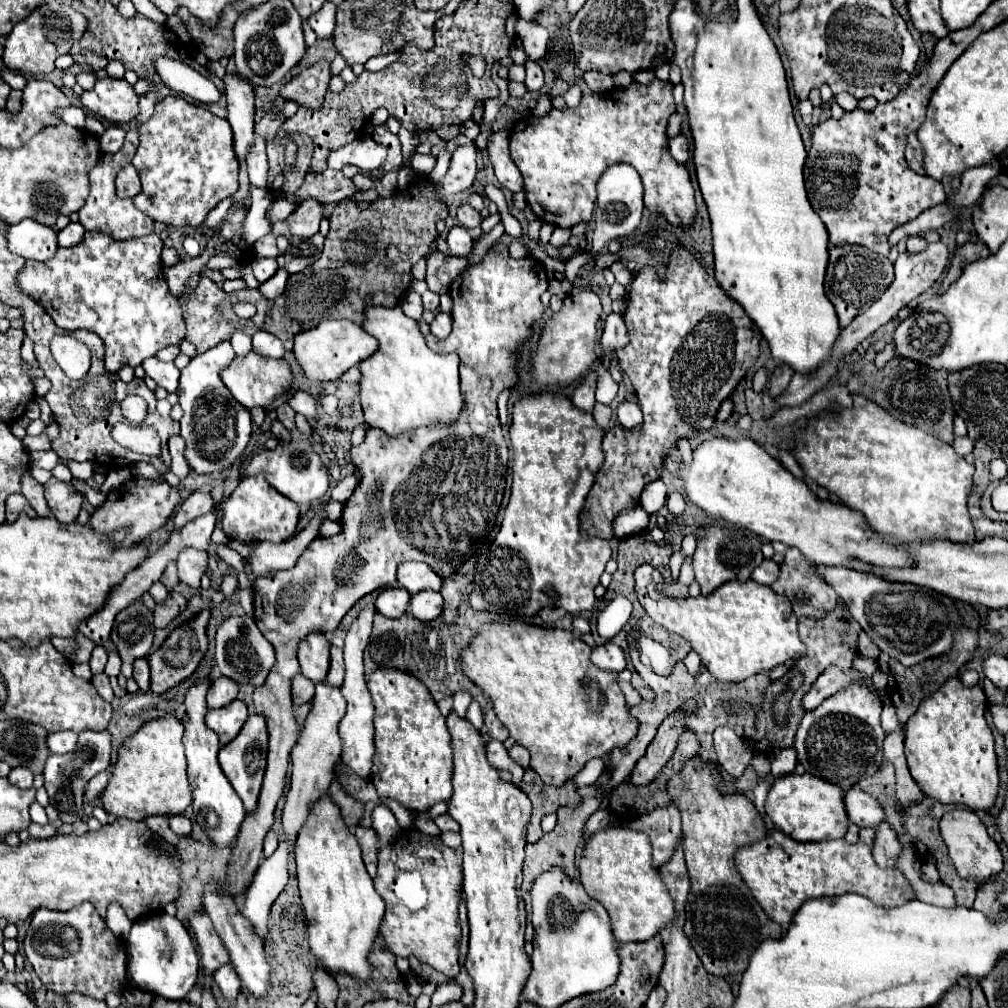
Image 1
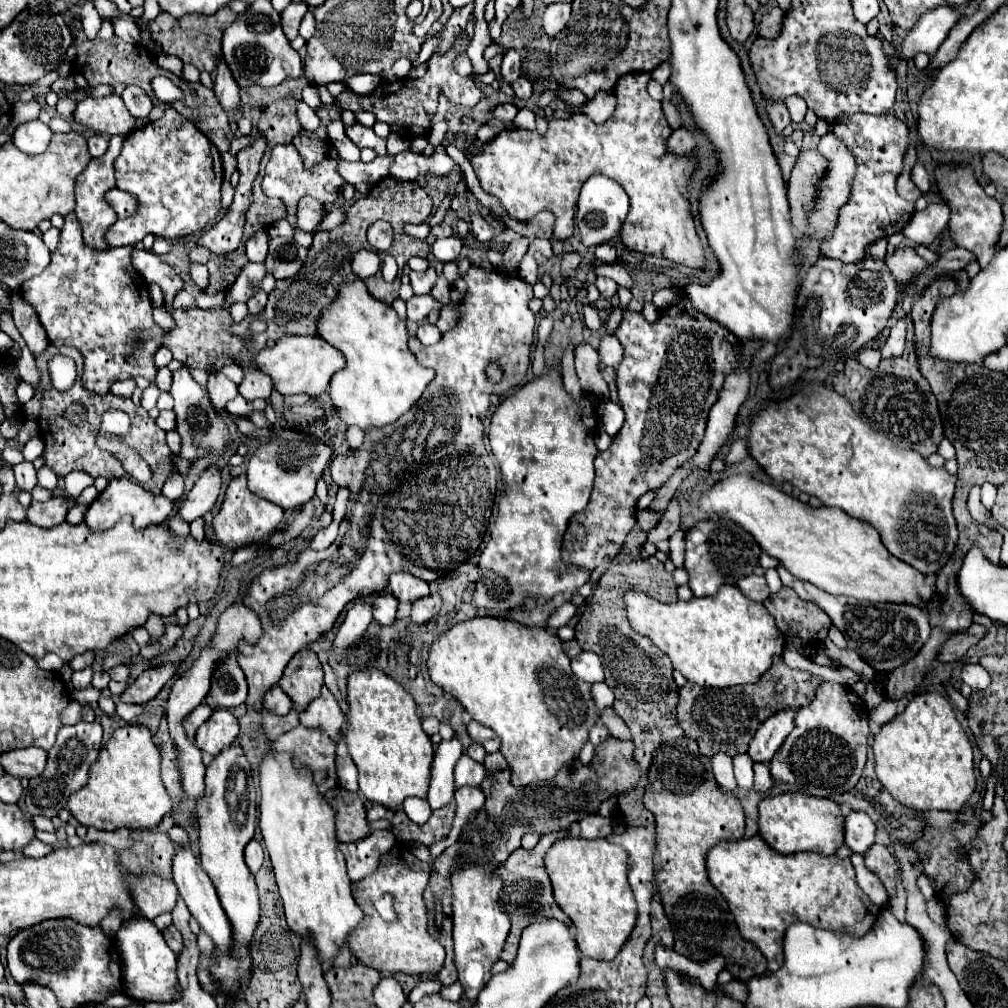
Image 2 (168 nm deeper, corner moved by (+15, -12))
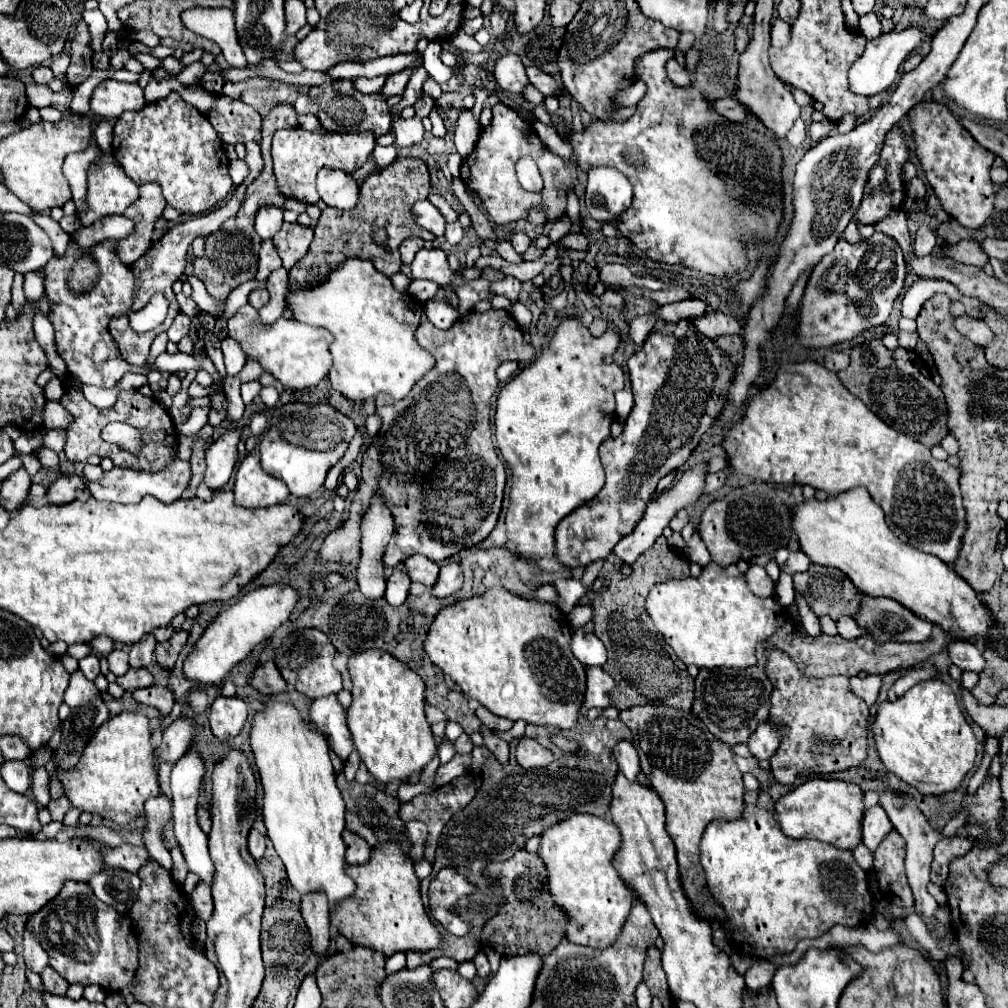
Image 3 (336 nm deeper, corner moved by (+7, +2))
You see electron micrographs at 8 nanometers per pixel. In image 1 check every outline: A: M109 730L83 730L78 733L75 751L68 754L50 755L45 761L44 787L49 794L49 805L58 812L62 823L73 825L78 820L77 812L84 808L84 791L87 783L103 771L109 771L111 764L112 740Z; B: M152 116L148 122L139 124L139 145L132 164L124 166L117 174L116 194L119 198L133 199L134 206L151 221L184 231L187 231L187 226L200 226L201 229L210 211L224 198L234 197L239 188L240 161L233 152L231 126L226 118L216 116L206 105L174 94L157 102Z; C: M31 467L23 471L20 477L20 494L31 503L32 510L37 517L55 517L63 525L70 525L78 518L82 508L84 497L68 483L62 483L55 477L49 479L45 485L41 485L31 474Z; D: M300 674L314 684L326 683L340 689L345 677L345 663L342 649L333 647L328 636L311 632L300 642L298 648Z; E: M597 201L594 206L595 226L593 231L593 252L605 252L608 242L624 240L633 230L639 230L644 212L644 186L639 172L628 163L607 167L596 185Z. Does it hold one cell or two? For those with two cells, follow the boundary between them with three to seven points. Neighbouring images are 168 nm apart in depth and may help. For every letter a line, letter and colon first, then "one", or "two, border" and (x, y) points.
A: one
B: two, border (132, 164), (138, 174), (141, 185), (139, 193), (132, 198)
C: two, border (44, 485), (43, 495), (52, 516)
D: two, border (332, 646), (329, 650), (326, 680)
E: one

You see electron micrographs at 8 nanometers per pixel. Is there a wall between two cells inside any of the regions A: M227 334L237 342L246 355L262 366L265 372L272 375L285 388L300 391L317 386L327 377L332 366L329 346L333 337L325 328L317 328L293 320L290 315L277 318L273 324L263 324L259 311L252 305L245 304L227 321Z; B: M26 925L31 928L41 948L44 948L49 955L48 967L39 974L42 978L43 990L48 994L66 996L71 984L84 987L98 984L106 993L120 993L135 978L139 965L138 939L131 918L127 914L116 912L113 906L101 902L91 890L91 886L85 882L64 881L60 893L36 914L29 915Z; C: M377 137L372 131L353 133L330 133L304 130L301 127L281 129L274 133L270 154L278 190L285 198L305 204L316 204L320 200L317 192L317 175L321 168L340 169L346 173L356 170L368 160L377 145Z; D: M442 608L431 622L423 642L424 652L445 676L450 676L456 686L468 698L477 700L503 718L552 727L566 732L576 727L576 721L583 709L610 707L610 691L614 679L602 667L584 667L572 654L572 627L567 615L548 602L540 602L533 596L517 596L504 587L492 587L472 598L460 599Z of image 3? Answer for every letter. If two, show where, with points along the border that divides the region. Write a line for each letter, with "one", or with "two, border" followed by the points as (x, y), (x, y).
A: one
B: two, border (48, 965), (55, 969), (70, 984)
C: one
D: two, border (586, 667), (586, 682), (582, 700), (583, 708)

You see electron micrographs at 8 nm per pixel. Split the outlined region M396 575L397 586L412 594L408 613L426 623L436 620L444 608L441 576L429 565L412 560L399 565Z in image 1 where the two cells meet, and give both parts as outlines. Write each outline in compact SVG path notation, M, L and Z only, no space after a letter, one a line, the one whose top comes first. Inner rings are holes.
M408 560L398 566L397 586L405 588L409 594L415 595L422 590L440 591L442 578L429 565Z
M422 590L412 595L408 613L414 618L429 623L441 615L444 608L444 598L441 591Z

